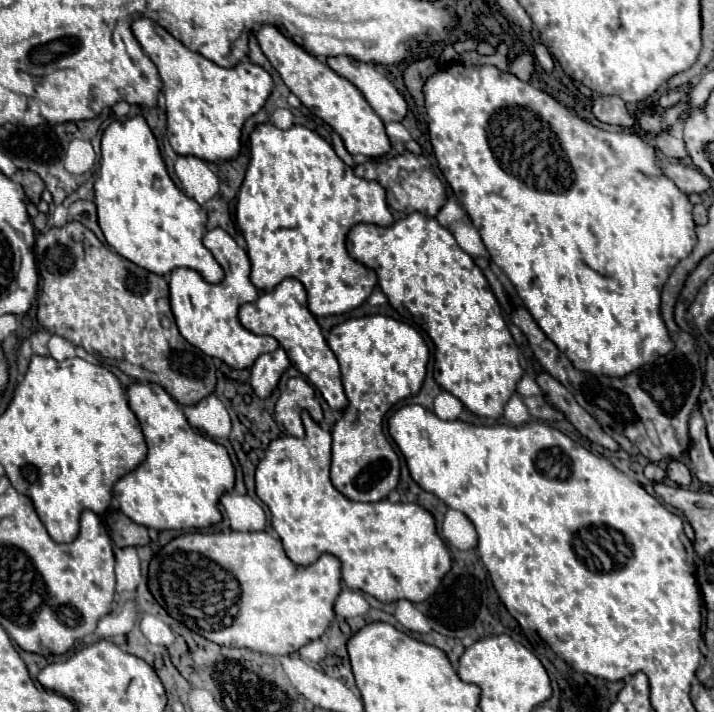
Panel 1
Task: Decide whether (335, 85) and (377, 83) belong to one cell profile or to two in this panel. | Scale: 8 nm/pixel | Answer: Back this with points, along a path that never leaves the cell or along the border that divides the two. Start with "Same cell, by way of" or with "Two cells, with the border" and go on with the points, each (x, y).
Two cells, with the border (324, 60), (325, 64), (328, 64), (336, 74), (346, 78), (348, 82), (351, 82), (360, 90), (362, 96), (372, 107), (372, 110), (385, 123)

